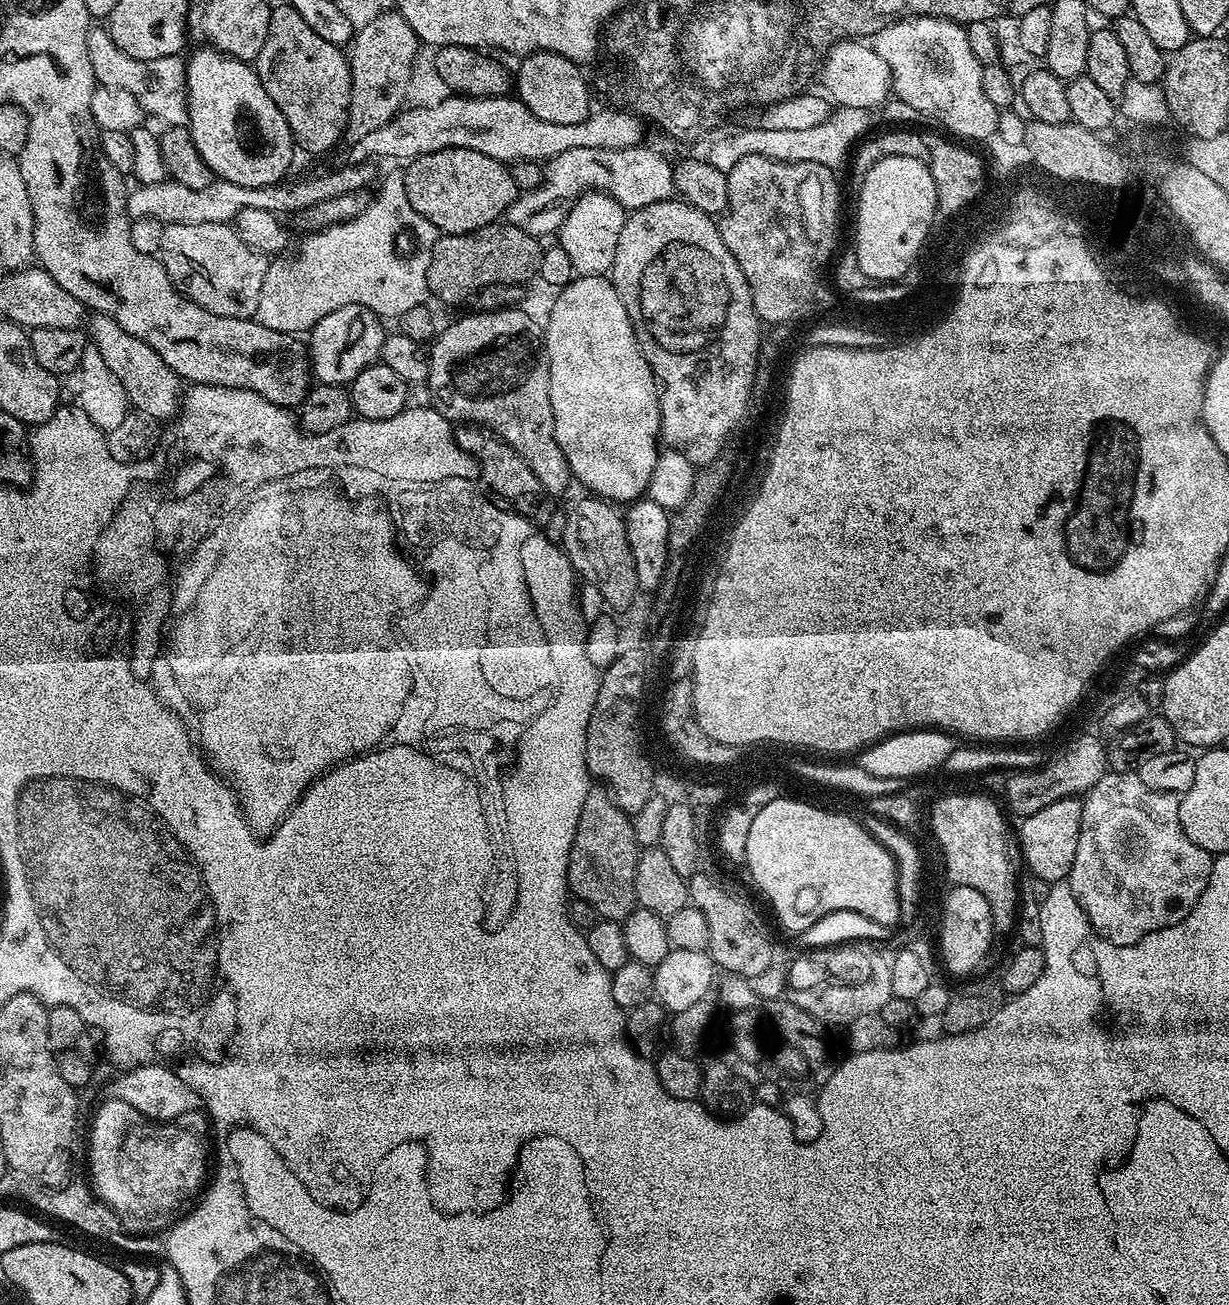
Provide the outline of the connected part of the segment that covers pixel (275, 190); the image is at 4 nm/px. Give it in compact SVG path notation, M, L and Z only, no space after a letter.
M371 163L344 164L333 172L324 172L310 180L296 180L293 184L281 182L267 184L261 188L243 188L234 182L213 179L210 186L203 190L192 190L190 186L182 186L171 178L157 184L141 184L128 192L128 214L132 220L152 218L158 219L165 226L170 224L193 224L194 222L218 222L227 224L244 207L268 210L275 214L293 212L299 214L310 206L318 206L318 202L326 202L330 198L338 198L338 194L365 191L372 180Z

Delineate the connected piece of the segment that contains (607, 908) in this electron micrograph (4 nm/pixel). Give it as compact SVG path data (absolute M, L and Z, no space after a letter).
M603 787L591 789L582 802L576 837L568 859L568 891L575 899L590 902L605 920L624 921L638 907L634 890L634 874L641 854L640 843L634 838L629 813L612 801Z

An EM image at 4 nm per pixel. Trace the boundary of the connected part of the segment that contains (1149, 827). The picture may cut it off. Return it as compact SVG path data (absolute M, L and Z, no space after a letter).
M1109 770L1083 797L1082 826L1078 834L1078 854L1074 854L1074 866L1066 883L1072 887L1074 898L1080 903L1085 914L1088 915L1088 921L1092 924L1092 929L1103 940L1110 942L1116 948L1118 946L1130 946L1136 944L1142 938L1146 938L1146 934L1154 934L1158 930L1174 926L1188 917L1190 910L1194 910L1194 906L1200 901L1206 886L1210 882L1213 859L1213 853L1202 850L1202 846L1198 846L1194 842L1190 842L1190 838L1186 838L1186 830L1182 830L1182 822L1180 821L1180 796L1177 793L1149 790L1146 786L1142 786L1139 775L1135 771L1113 772Z

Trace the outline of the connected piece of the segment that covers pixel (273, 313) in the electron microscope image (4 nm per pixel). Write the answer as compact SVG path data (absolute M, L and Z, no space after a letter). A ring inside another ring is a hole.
M403 171L392 172L381 182L376 196L374 192L362 214L344 224L335 224L319 232L305 235L304 245L293 260L284 260L281 264L269 263L268 273L262 282L262 294L258 298L255 319L270 330L304 334L326 314L351 304L366 306L381 318L389 318L388 316L399 318L402 314L406 314L406 310L411 310L412 307L429 299L428 258L437 235L436 227L410 206L406 198ZM407 228L412 231L412 236L420 249L413 256L399 256L396 253L396 235L406 231Z

